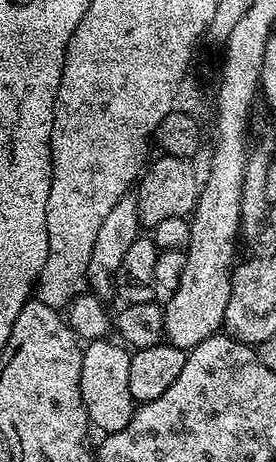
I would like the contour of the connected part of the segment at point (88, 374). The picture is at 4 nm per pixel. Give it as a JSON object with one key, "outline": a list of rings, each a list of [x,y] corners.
{"outline":[[[96,338],[83,348],[81,362],[81,394],[87,419],[100,428],[100,433],[110,434],[125,430],[133,418],[137,401],[129,394],[129,362],[131,352],[122,343],[111,338]]]}

